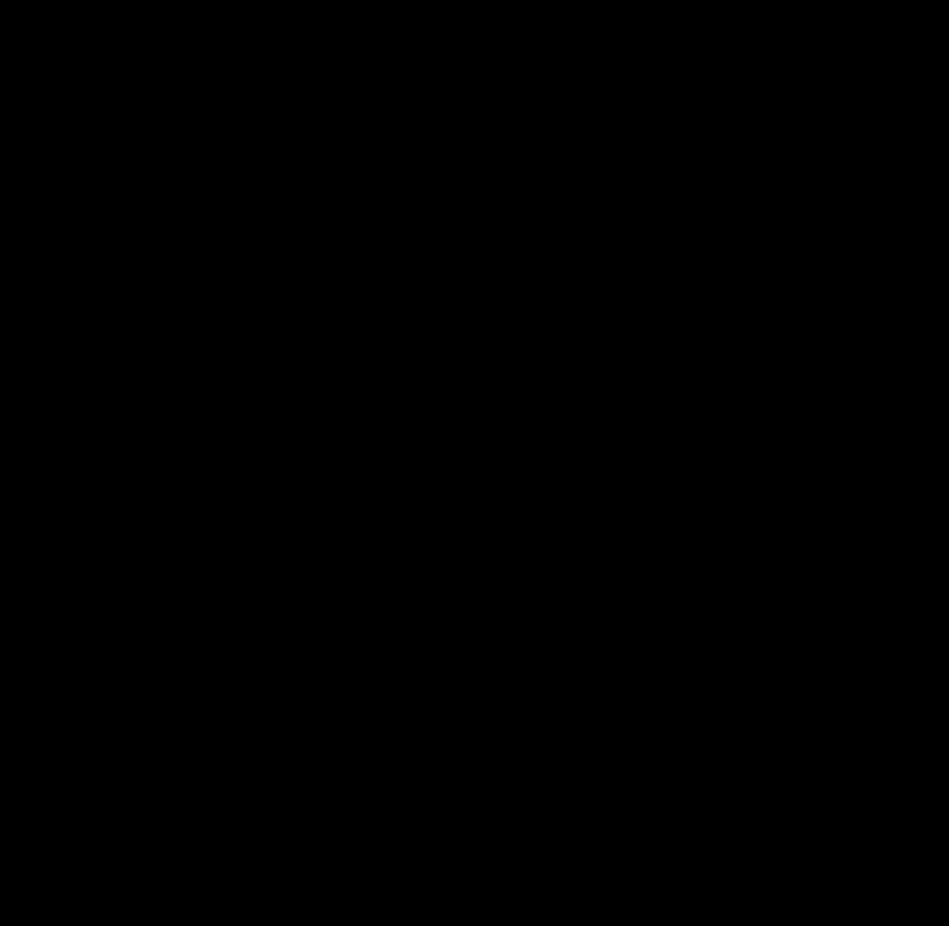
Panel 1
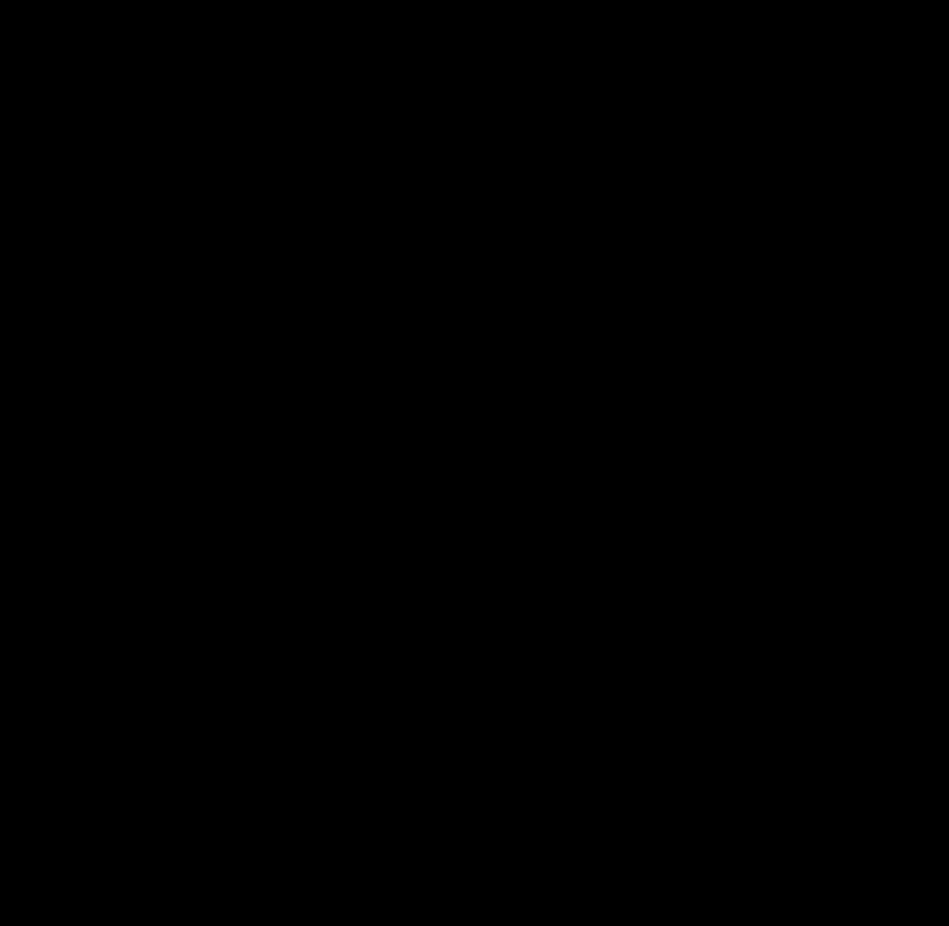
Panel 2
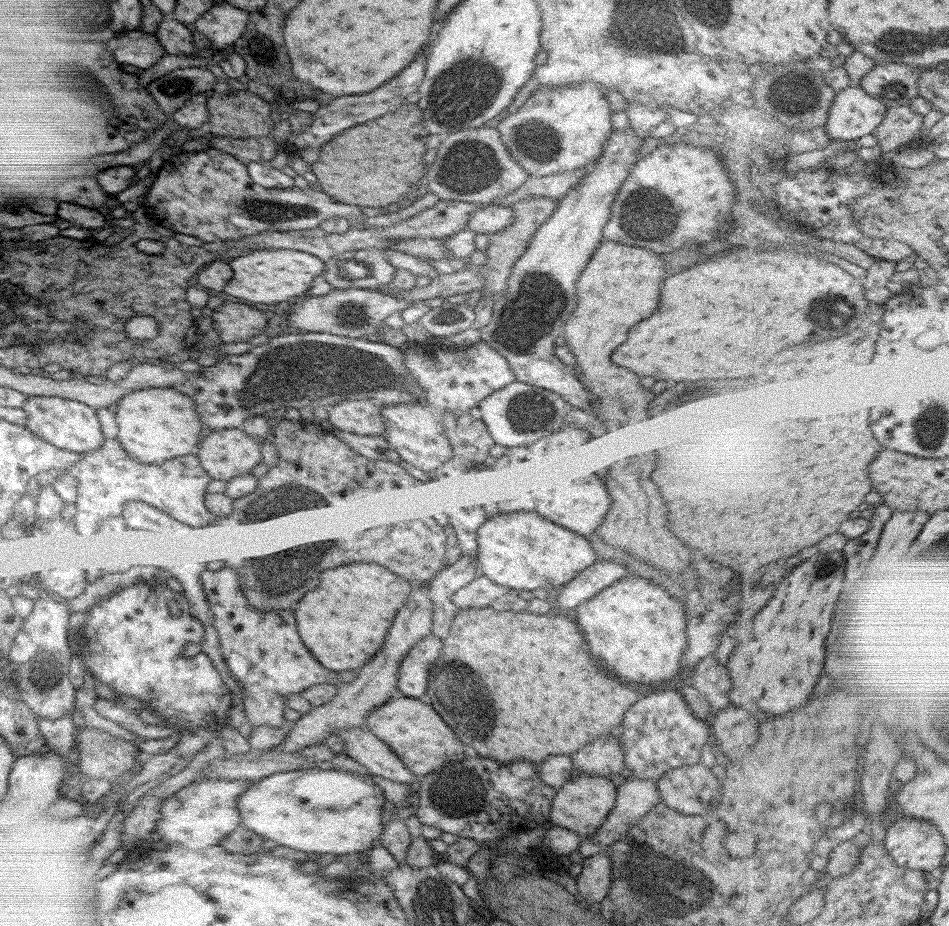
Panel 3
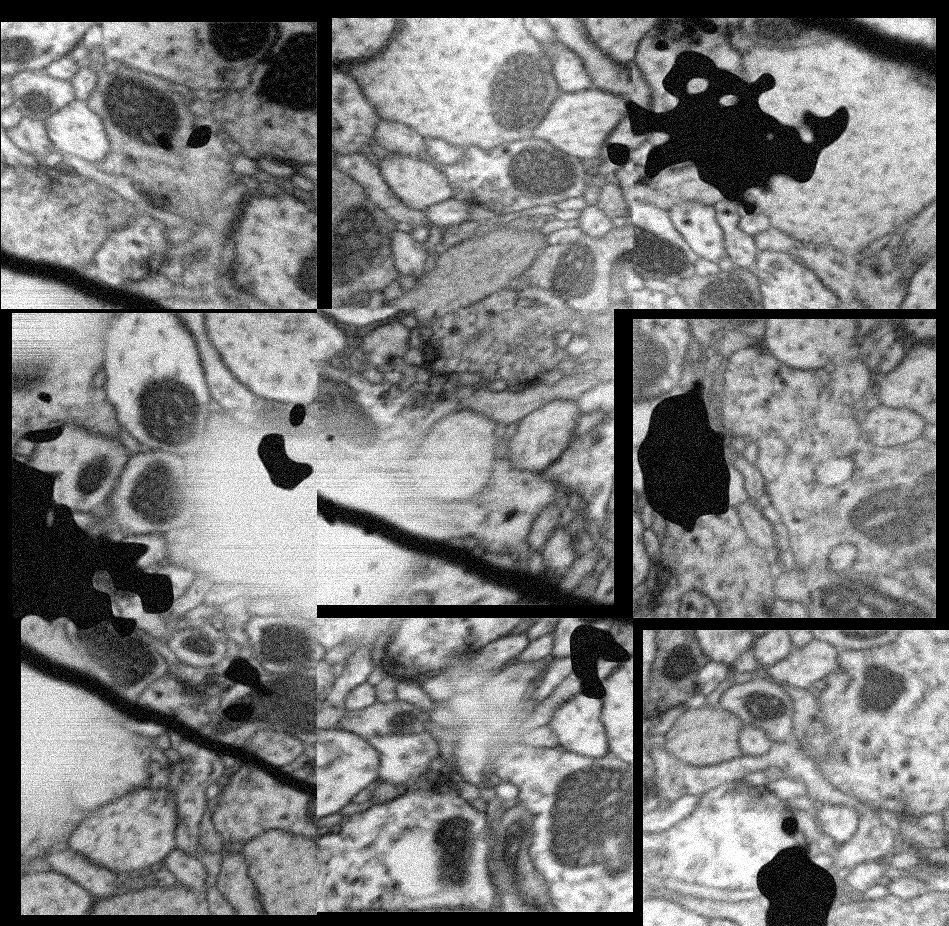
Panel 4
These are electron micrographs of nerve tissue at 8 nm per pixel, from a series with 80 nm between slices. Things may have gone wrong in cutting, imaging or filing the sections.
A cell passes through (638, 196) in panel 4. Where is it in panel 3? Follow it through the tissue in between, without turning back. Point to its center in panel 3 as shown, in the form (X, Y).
(909, 483)

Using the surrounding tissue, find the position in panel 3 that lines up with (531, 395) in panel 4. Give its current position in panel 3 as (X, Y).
(77, 387)

